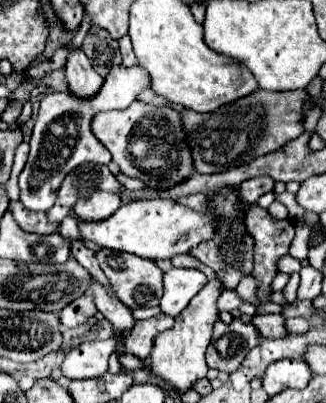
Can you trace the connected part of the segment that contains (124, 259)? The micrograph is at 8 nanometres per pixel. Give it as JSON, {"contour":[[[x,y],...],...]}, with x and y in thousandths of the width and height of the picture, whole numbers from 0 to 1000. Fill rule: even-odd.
{"contour":[[[310,618],[304,628],[291,628],[291,638],[371,752],[383,752],[396,767],[488,757],[488,742],[500,732],[500,672],[475,658],[475,648],[451,648],[402,628],[347,628],[334,618]]]}

